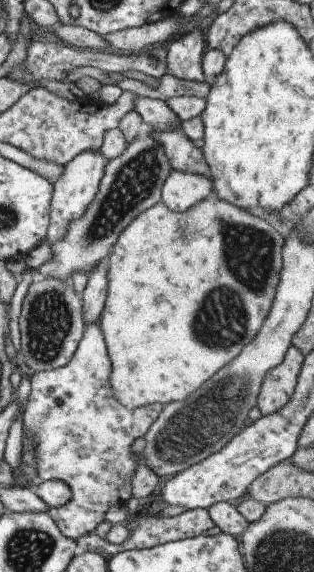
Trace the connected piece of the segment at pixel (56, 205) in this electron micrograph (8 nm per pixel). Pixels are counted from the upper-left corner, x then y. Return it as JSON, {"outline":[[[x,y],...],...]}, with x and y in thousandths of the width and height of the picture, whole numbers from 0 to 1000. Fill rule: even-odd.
{"outline":[[[315,262],[261,264],[207,288],[197,288],[197,301],[188,309],[162,320],[166,343],[159,348],[159,371],[153,372],[156,390],[146,400],[146,416],[156,428],[194,418],[220,386],[248,381],[274,358],[296,348],[315,315],[331,304],[334,290],[338,281]]]}

